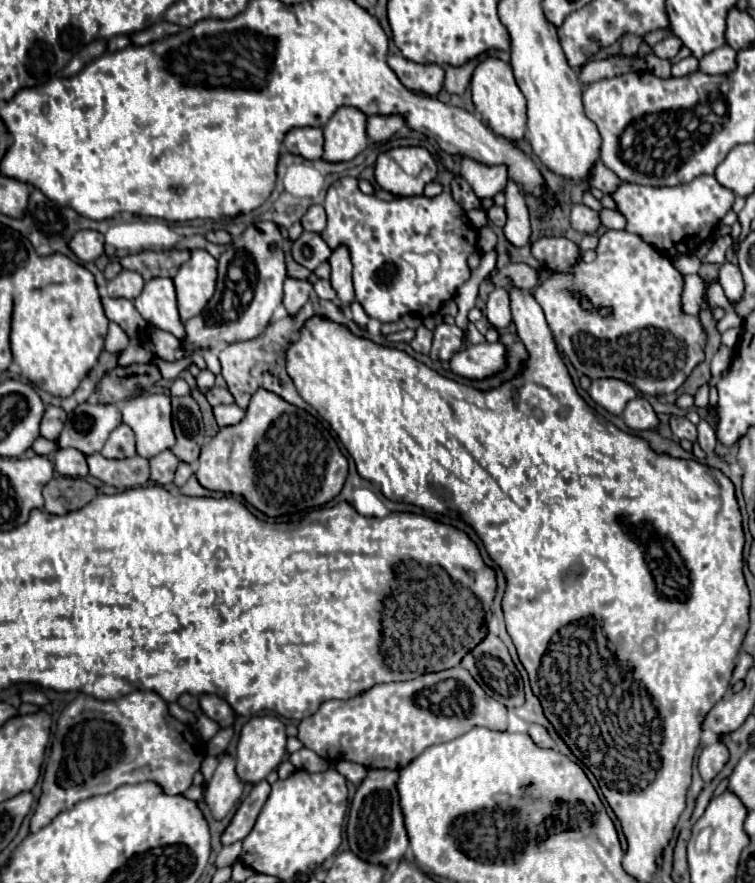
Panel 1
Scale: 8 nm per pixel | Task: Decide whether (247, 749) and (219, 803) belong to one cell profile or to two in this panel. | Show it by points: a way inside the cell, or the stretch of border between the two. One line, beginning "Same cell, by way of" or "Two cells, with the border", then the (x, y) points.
Two cells, with the border (235, 756), (236, 773), (238, 773), (240, 779), (242, 779), (242, 781), (244, 781), (244, 783), (247, 786)

